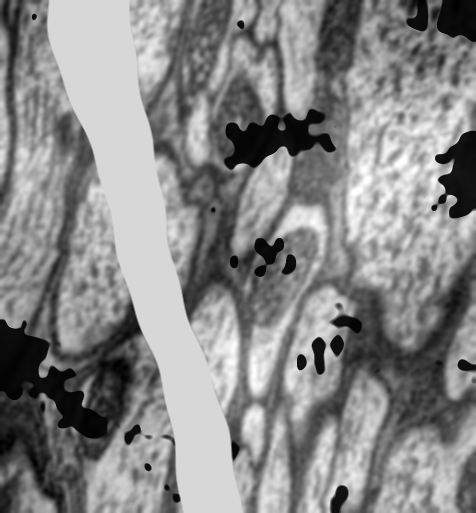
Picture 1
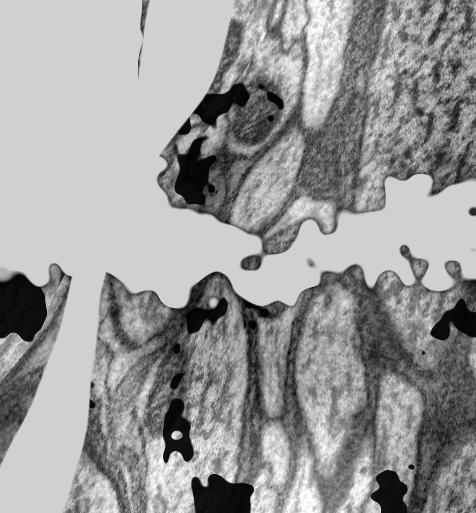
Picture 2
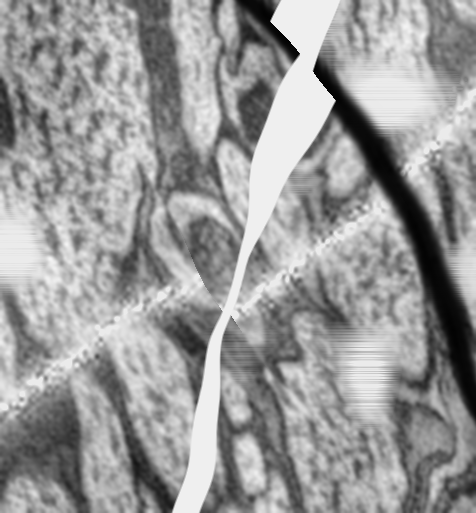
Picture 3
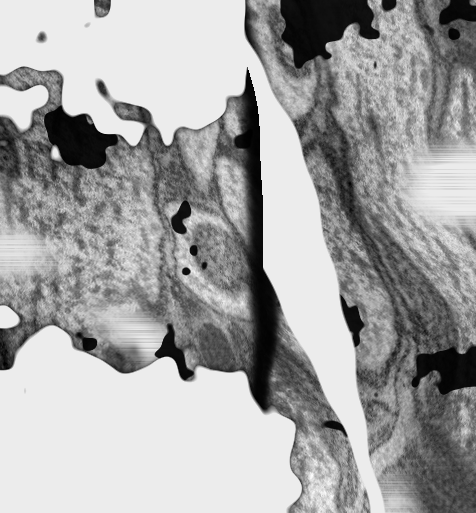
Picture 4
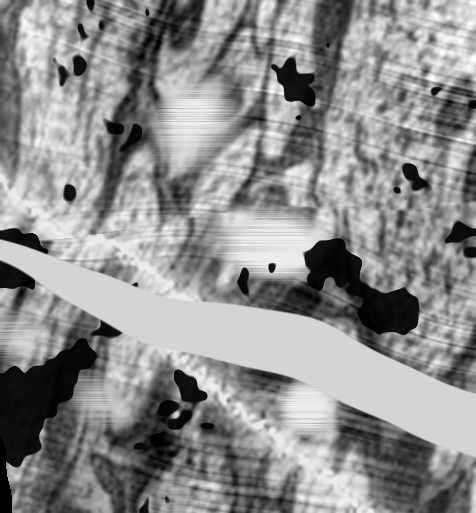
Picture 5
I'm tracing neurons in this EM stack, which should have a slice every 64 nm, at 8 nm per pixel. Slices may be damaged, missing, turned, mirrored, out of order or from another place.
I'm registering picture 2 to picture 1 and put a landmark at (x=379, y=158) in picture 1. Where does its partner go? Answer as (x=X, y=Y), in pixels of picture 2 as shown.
(x=393, y=154)

